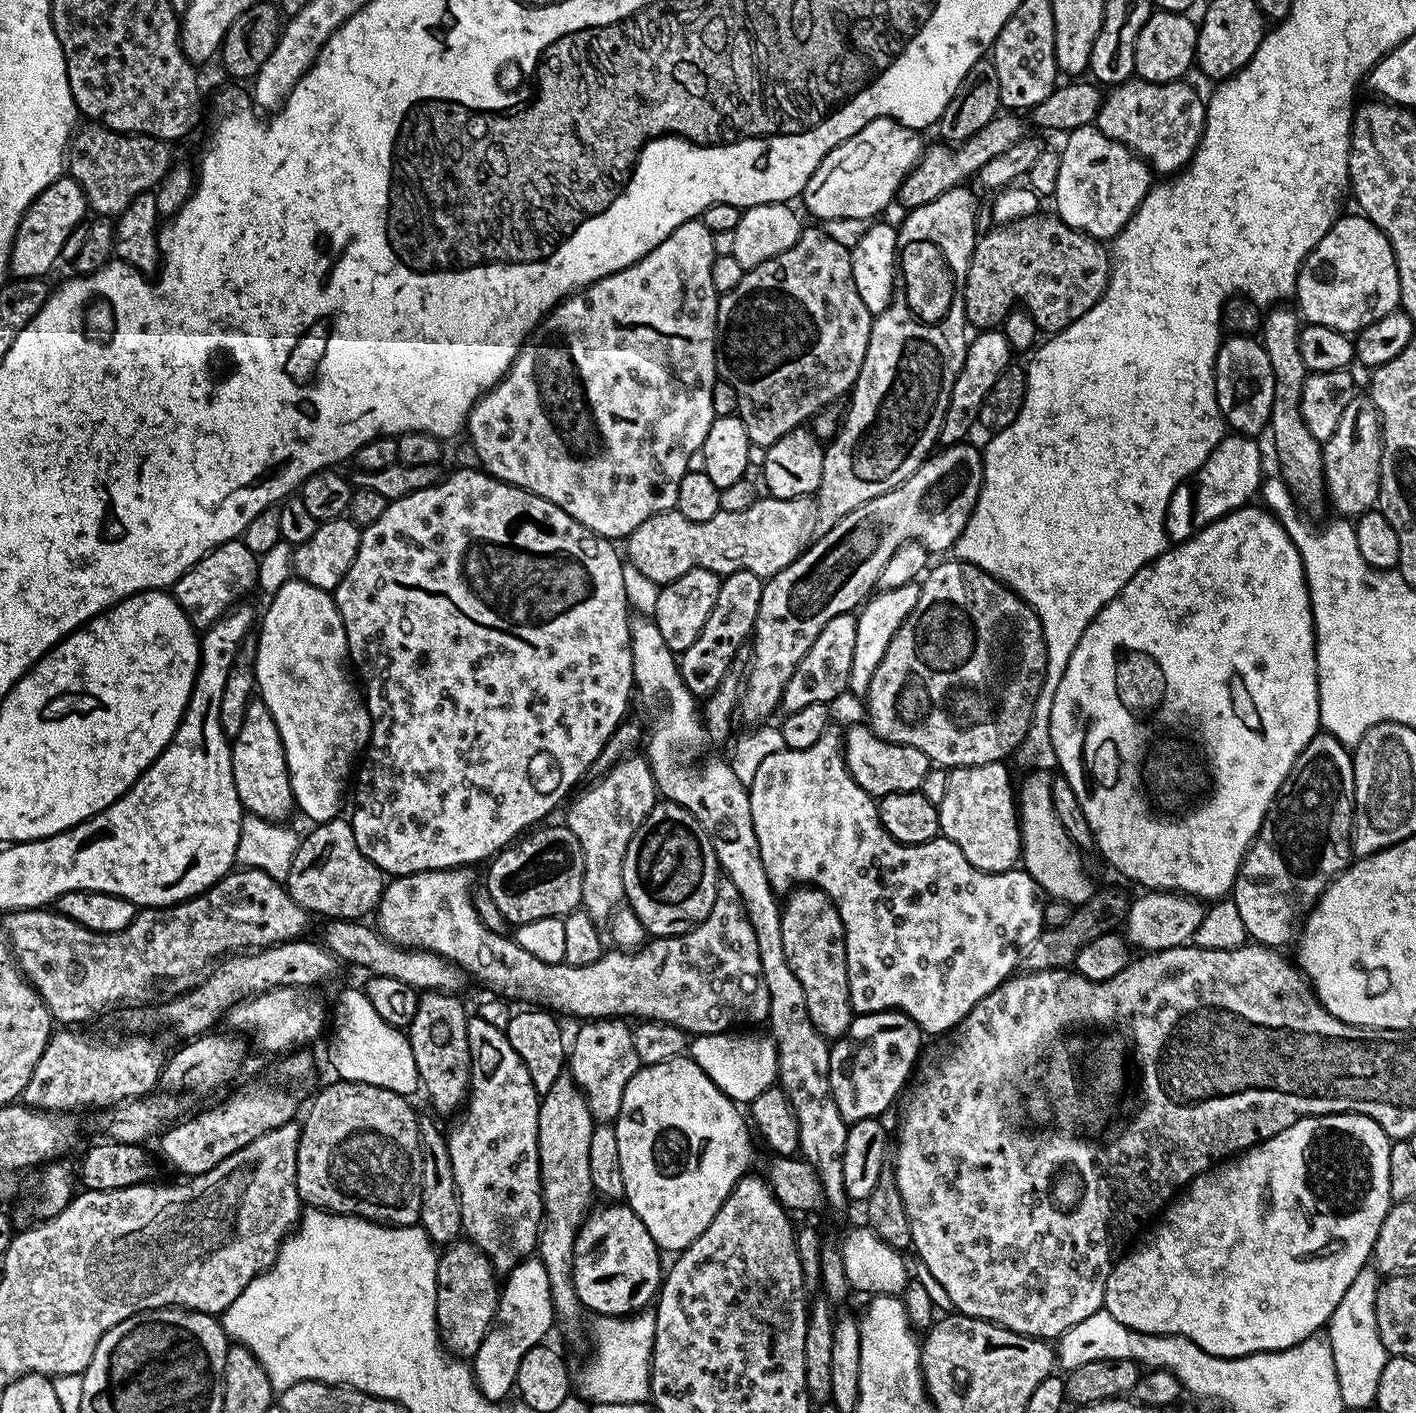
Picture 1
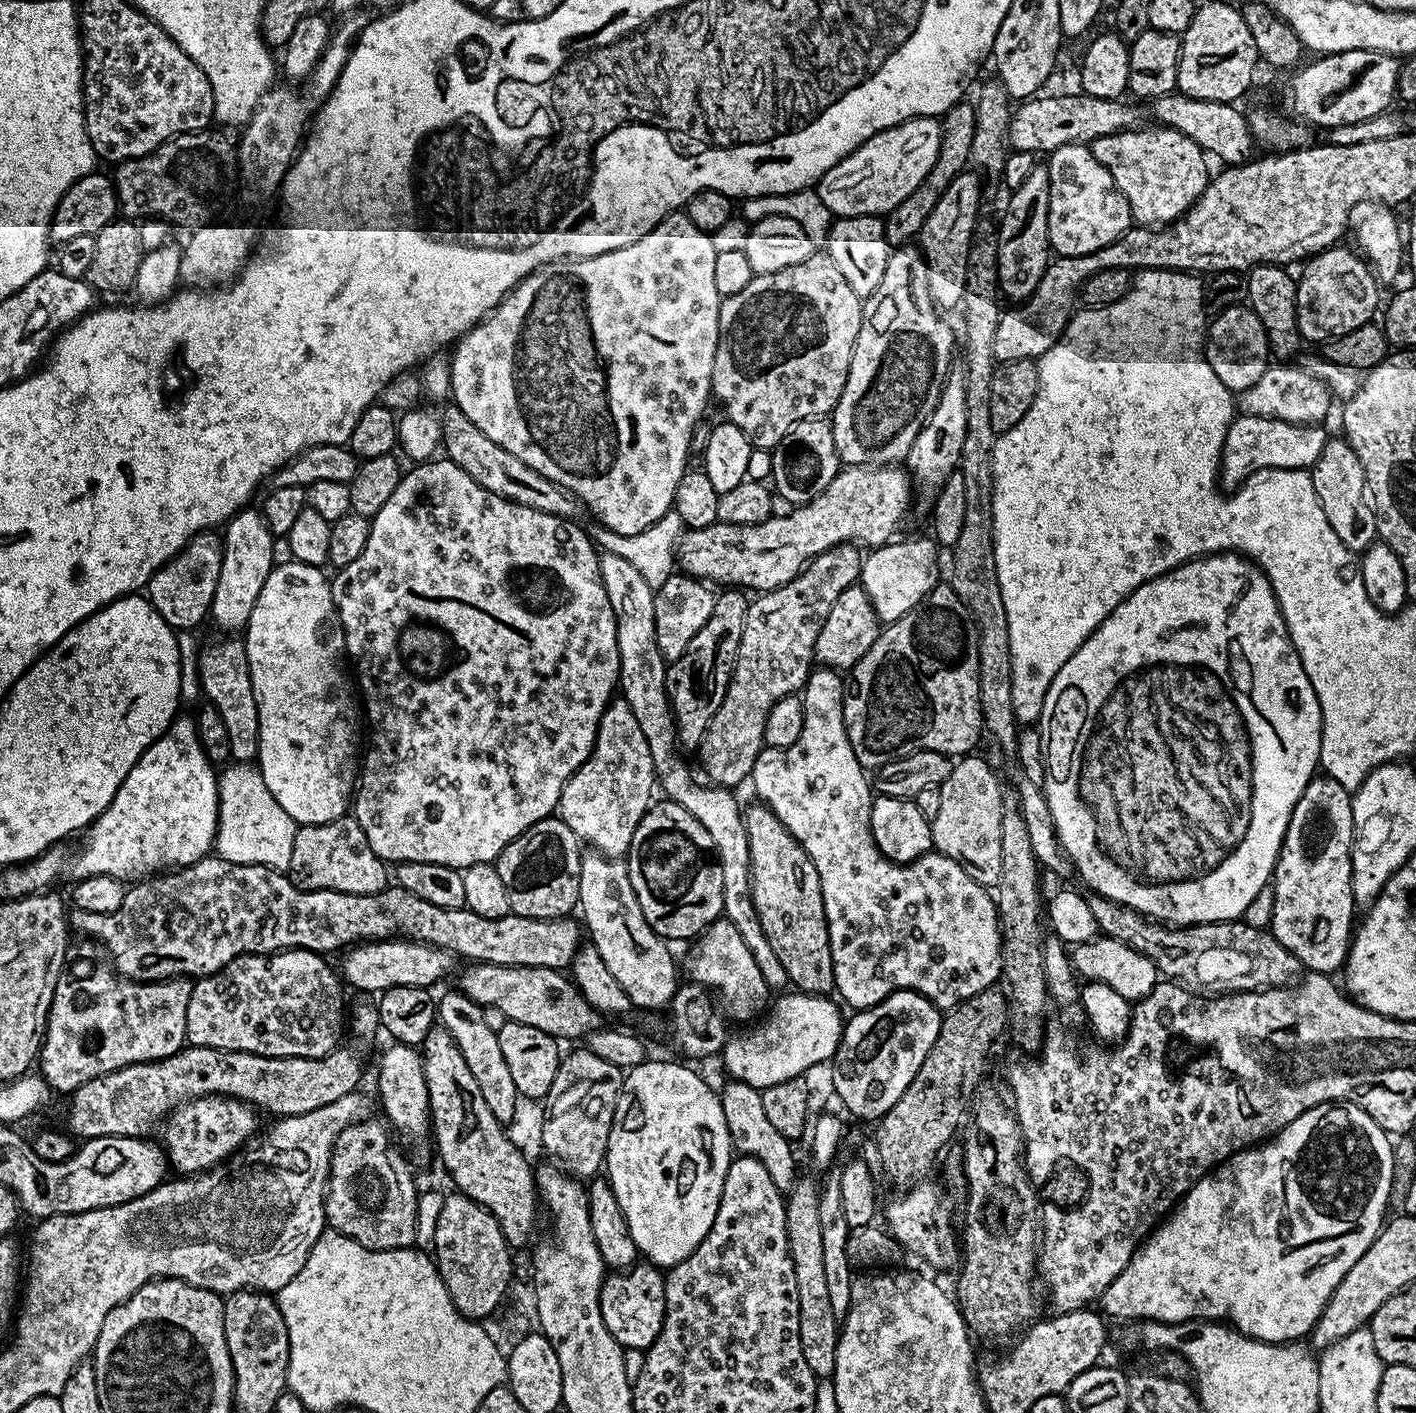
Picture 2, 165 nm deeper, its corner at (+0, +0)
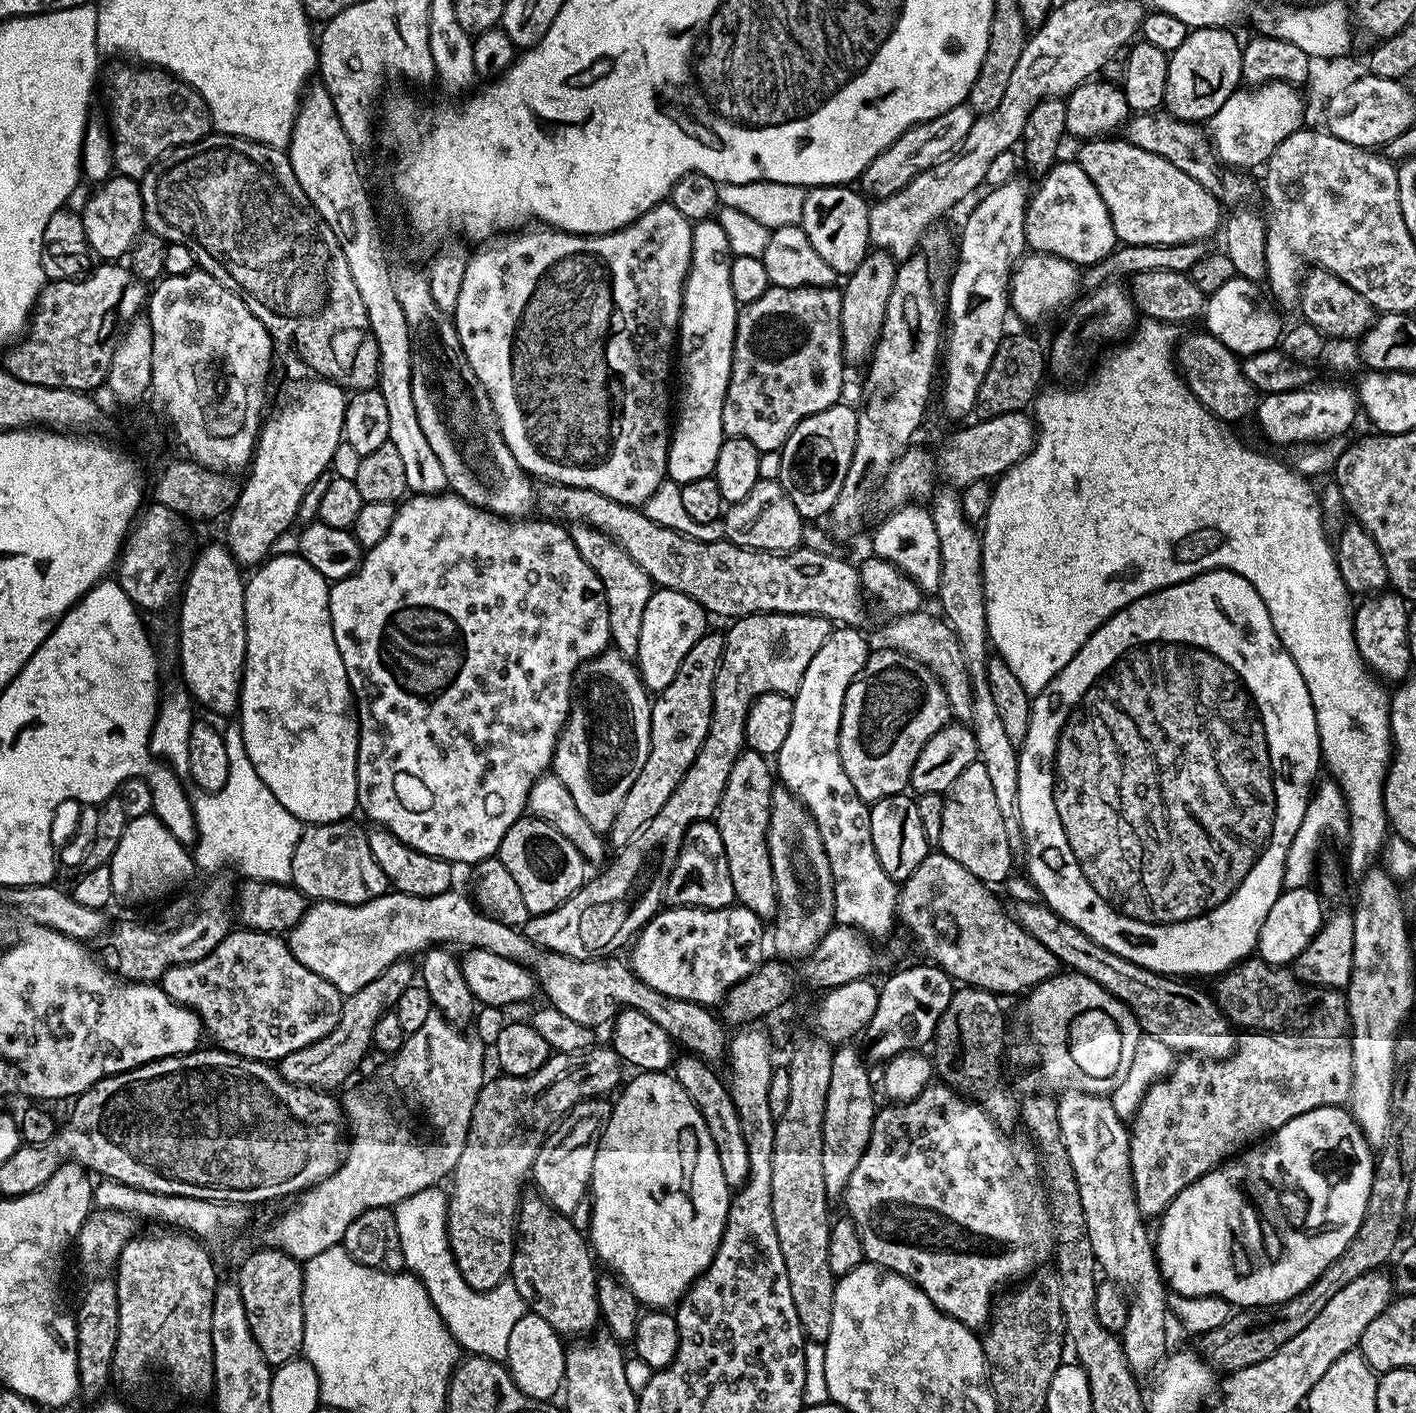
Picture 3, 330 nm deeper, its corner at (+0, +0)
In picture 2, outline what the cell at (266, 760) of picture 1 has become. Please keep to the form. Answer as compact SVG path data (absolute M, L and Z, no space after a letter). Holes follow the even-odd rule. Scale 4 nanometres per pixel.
M220 638L213 644L199 649L200 687L207 703L222 714L230 737L230 757L236 762L252 762L260 755L260 727L258 726L258 702L254 698L254 686L250 678L248 655L243 639Z

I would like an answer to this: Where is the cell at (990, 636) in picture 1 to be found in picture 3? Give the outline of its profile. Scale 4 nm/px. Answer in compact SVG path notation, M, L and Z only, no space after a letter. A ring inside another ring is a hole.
M887 646L881 648L881 652L873 651L869 655L863 672L846 690L840 719L840 761L846 778L850 778L854 790L866 802L901 795L909 787L916 755L924 749L924 743L950 720L944 685L936 675L926 665L906 654Z

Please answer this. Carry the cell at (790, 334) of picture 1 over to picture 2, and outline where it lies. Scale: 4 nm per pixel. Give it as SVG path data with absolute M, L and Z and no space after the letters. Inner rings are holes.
M813 251L806 262L797 262L795 266L786 266L786 270L778 270L770 274L753 275L752 281L739 294L730 294L720 302L720 325L718 326L718 346L714 354L714 370L712 371L712 396L720 399L724 407L727 423L738 426L742 434L752 443L753 449L771 450L782 442L782 438L798 422L824 418L835 408L842 390L846 386L846 378L850 370L850 358L854 354L854 342L858 338L858 330L862 326L864 310L862 298L850 290L850 282L838 270L838 262L828 255L827 251Z

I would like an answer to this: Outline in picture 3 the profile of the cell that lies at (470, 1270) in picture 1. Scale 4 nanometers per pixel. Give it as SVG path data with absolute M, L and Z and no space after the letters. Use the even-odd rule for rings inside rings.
M593 1046L591 1048L583 1048L581 1052L557 1052L549 1055L546 1063L538 1070L534 1070L534 1074L526 1074L525 1076L506 1076L500 1074L497 1075L497 1080L489 1079L481 1086L480 1093L476 1099L476 1105L474 1106L474 1114L470 1122L466 1146L462 1146L462 1158L458 1158L458 1166L454 1169L450 1177L450 1185L452 1184L452 1188L450 1187L450 1195L448 1197L448 1234L450 1250L453 1252L453 1256L456 1259L457 1268L461 1270L462 1278L464 1278L474 1290L490 1291L492 1287L498 1286L503 1280L509 1279L512 1271L512 1259L516 1253L516 1221L520 1215L522 1189L525 1187L525 1185L523 1186L524 1176L526 1180L526 1177L531 1173L532 1167L534 1166L534 1158L538 1158L538 1150L543 1146L545 1138L547 1138L549 1132L571 1112L575 1104L580 1104L584 1100L593 1098L607 1097L609 1095L607 1092L613 1091L612 1093L615 1093L622 1084L622 1079L620 1080L620 1068L622 1069L620 1055L610 1046L604 1046L604 1048Z

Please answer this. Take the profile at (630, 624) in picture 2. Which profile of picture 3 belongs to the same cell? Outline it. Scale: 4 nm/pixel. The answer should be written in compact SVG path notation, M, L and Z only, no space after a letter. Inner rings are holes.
M576 524L571 533L574 546L578 546L578 554L582 554L585 562L604 583L604 593L608 599L608 634L611 647L625 654L635 653L638 633L642 631L642 610L646 610L646 602L650 602L654 591L652 580L640 569L638 562L634 562L630 554L623 552L620 545L605 532L591 528L588 524Z

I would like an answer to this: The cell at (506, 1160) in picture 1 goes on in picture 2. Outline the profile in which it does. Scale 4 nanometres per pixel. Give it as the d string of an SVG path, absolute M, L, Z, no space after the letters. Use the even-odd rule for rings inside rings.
M453 990L444 997L439 997L438 1020L450 1034L450 1038L454 1038L458 1050L462 1050L462 1058L466 1058L466 1066L470 1066L470 1074L474 1074L474 1082L478 1082L478 1090L482 1090L482 1098L486 1101L486 1106L490 1106L490 1114L494 1114L494 1118L498 1118L501 1124L511 1125L518 1103L514 1078L506 1067L506 1057L498 1046L496 1032L490 1030L486 1023L484 1009L466 998L463 992Z

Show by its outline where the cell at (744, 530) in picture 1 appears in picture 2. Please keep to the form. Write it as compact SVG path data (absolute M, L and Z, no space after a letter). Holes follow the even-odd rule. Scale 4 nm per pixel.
M844 466L841 467L840 472L830 482L830 486L826 486L826 490L822 490L822 494L818 494L818 498L814 498L808 504L801 504L793 507L792 512L788 512L785 516L779 516L779 514L773 514L769 516L766 522L761 524L755 524L754 526L734 526L733 524L714 523L705 528L689 528L685 531L684 535L680 537L676 546L676 555L674 557L675 563L678 565L681 573L689 576L696 577L697 580L703 580L705 582L713 582L717 580L718 583L724 584L720 586L739 586L741 589L749 590L753 588L753 593L759 594L762 592L769 592L774 590L778 586L782 586L786 582L790 582L794 577L804 569L805 564L809 560L812 560L818 554L822 554L826 550L830 550L834 546L839 544L853 543L857 546L879 546L889 543L897 535L896 527L904 520L904 515L907 514L908 508L913 507L914 504L914 485L912 483L912 477L903 467L900 466Z

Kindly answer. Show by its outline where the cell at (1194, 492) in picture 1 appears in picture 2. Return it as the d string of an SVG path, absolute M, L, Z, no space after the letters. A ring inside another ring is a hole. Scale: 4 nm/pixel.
M1237 415L1232 425L1226 430L1226 438L1220 455L1220 474L1218 484L1224 490L1236 490L1243 480L1251 478L1255 472L1264 472L1267 468L1279 470L1281 468L1311 469L1316 459L1322 454L1326 442L1330 439L1329 433L1323 432L1323 427L1310 424L1291 424L1274 418L1262 418L1261 416Z

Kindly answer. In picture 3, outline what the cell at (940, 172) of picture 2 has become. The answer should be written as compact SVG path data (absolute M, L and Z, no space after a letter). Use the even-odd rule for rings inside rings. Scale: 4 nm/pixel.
M871 249L857 270L849 275L841 287L843 354L847 365L863 365L872 354L885 320L886 305L897 277L898 263L886 249Z

